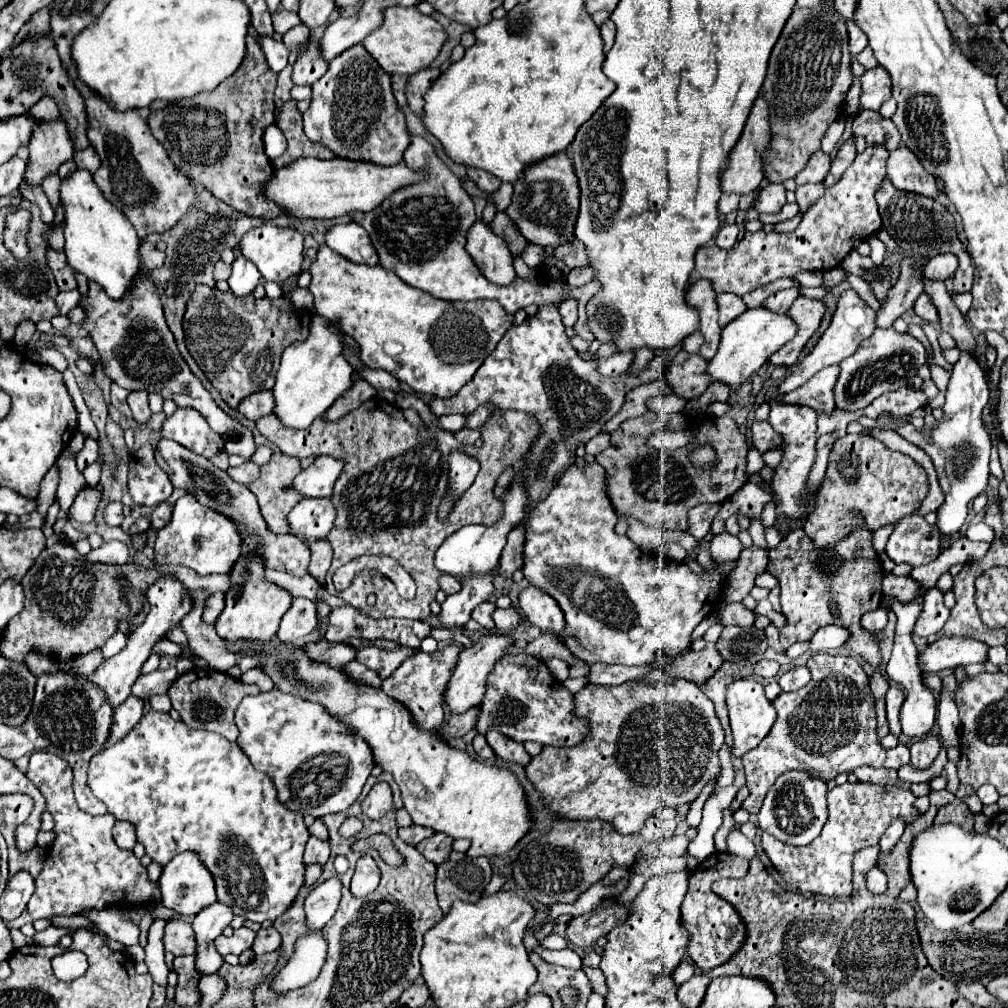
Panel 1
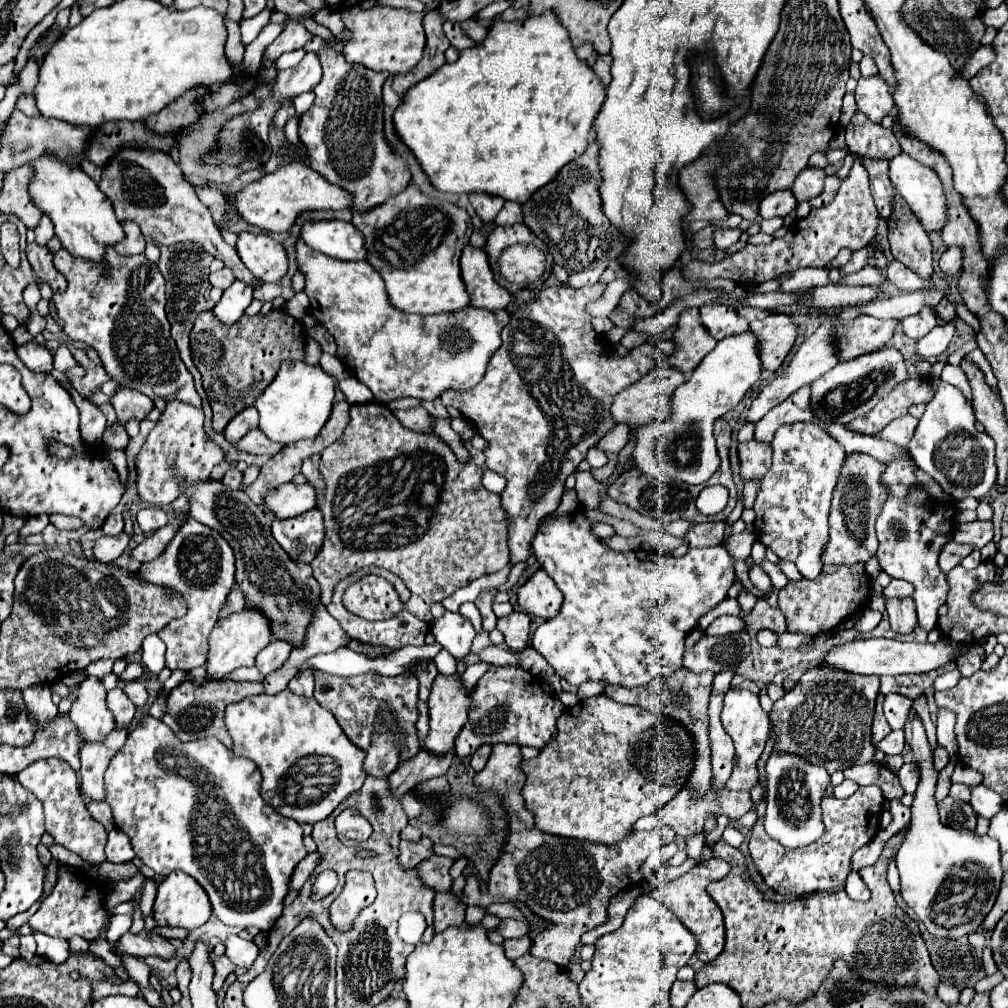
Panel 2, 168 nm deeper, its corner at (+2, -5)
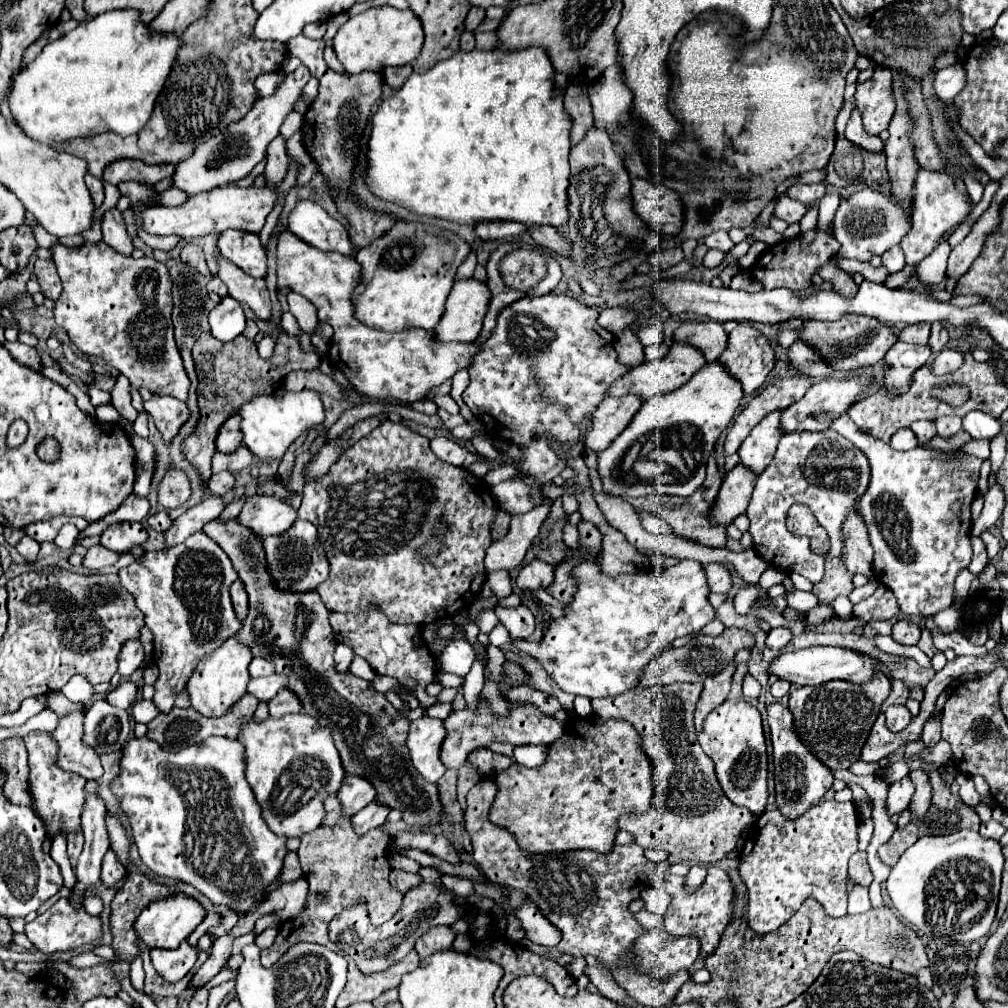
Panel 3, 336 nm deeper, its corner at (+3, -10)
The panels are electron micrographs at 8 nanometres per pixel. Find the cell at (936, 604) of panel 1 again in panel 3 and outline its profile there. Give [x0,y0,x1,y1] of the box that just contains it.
[830,414,982,616]

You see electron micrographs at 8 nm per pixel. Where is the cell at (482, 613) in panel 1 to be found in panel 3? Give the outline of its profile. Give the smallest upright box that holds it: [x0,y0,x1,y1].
[476,610,500,632]

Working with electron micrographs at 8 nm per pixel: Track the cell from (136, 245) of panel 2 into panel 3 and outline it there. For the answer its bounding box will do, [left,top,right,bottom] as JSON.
[102,208,134,256]

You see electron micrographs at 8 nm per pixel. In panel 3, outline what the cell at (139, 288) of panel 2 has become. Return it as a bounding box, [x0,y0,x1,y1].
[54,242,190,402]

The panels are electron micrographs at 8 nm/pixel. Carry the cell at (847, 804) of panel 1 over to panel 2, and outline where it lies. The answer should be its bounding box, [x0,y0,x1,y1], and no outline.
[749,785,883,895]

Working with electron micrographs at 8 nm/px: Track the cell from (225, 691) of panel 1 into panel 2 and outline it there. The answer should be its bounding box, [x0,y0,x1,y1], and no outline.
[163,681,263,747]

